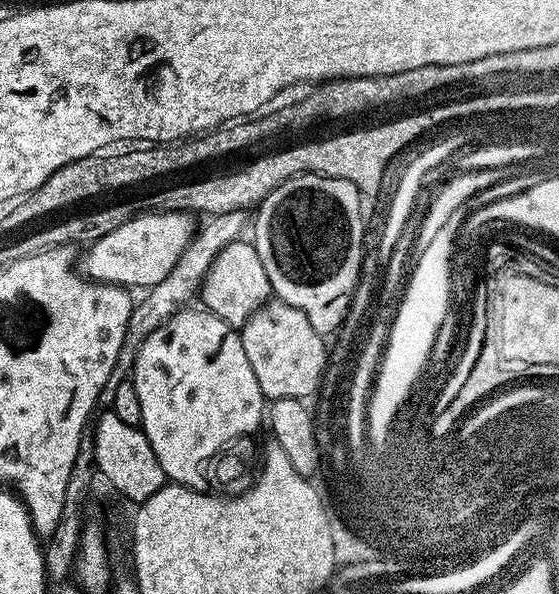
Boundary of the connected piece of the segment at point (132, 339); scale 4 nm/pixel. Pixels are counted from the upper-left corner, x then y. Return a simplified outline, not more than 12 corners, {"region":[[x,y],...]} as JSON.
{"region":[[245,211],[211,216],[173,270],[133,307],[97,400],[109,409],[146,340],[199,293]]}

